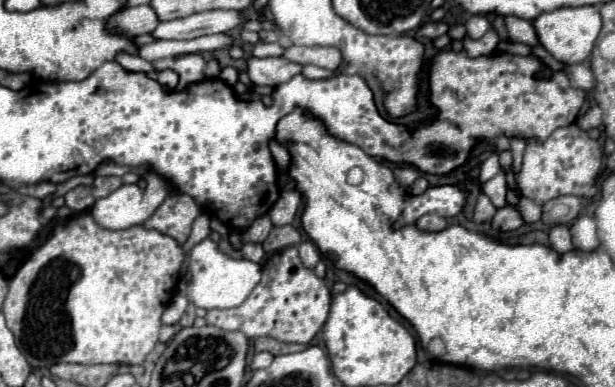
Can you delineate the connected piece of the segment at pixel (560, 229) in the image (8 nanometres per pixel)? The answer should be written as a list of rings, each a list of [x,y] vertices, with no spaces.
[[[554,226],[548,234],[550,246],[558,252],[570,252],[572,250],[572,240],[570,240],[570,228],[568,226]]]

